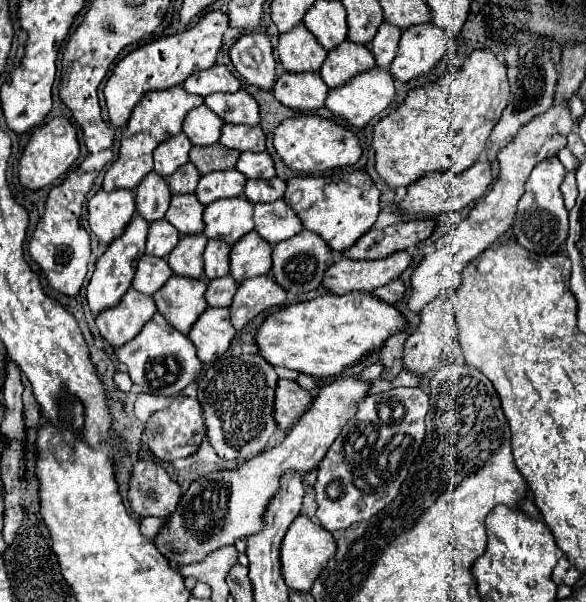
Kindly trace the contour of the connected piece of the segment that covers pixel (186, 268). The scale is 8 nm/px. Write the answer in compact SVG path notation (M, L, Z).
M197 233L195 237L181 237L173 253L167 257L173 273L183 277L201 277L203 275L203 251L207 237Z

